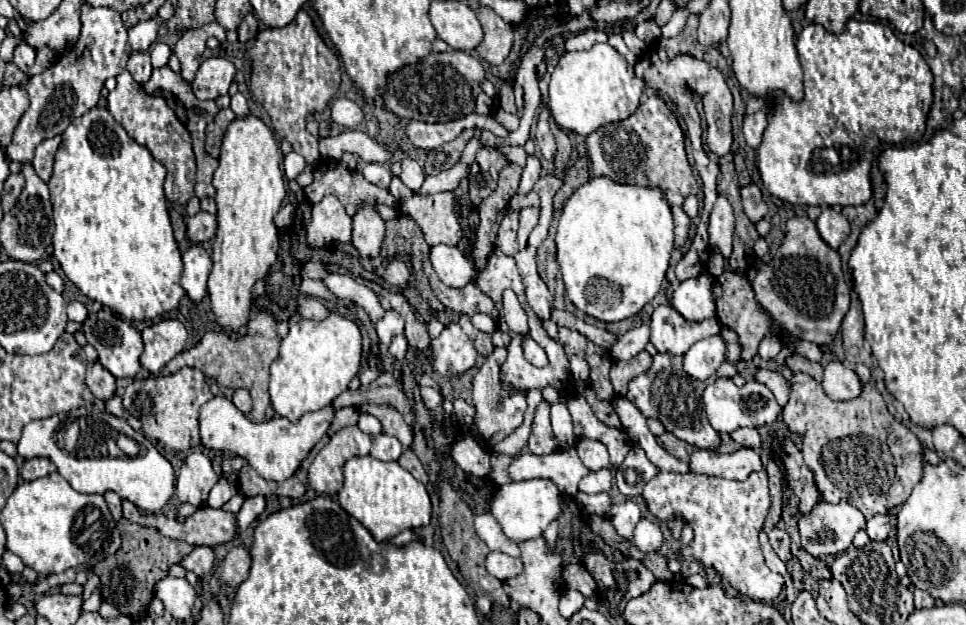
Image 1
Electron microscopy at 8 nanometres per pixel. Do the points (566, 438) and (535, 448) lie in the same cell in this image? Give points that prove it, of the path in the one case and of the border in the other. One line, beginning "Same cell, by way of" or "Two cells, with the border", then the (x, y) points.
Two cells, with the border (551, 404), (552, 432), (553, 435), (556, 437), (556, 440), (558, 441), (559, 450)

